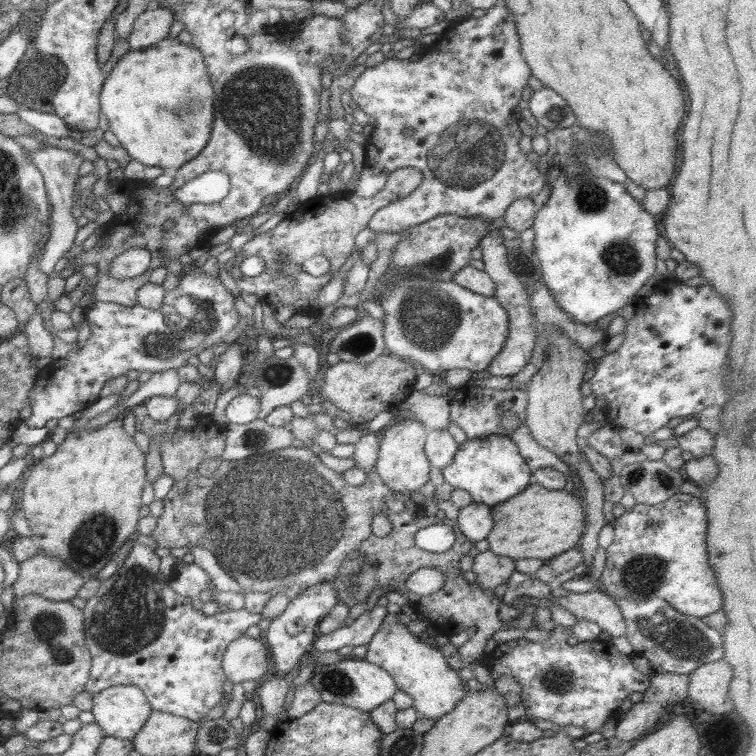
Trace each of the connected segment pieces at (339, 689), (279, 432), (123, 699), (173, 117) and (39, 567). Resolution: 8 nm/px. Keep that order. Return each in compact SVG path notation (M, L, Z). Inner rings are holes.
M346 657L336 663L318 665L310 682L321 692L325 703L346 705L370 712L385 700L390 700L399 689L390 673L366 659Z
M256 419L246 424L229 423L226 432L224 461L241 460L257 453L276 453L292 447L294 434L289 426L275 427Z
M116 685L93 696L92 714L108 736L133 739L149 720L153 708L134 685Z
M168 37L150 48L130 50L113 66L103 84L101 111L108 119L109 130L118 140L117 145L125 148L132 159L172 172L196 158L208 144L213 129L216 94L204 57L198 47Z
M36 553L19 563L20 573L12 586L16 599L42 595L48 600L70 601L86 582L63 560L48 553Z

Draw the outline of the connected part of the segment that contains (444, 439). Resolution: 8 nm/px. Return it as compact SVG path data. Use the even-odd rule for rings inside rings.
M447 428L431 430L427 434L425 454L431 467L440 470L446 468L454 460L458 448L458 442L454 440L454 436L448 432Z

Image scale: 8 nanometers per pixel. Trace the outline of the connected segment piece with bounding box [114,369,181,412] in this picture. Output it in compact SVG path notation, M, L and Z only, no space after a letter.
M177 369L154 372L148 381L138 387L136 392L128 394L123 402L116 403L114 407L124 412L132 410L136 405L145 404L154 396L175 396L180 384Z

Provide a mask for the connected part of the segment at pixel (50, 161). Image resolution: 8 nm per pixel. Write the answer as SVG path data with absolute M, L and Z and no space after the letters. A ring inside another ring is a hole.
M45 146L43 149L31 150L24 148L33 160L36 168L43 174L45 180L45 189L47 190L49 202L53 206L53 211L49 220L50 238L44 246L44 253L41 256L41 269L49 276L54 271L54 265L62 256L74 247L75 240L78 236L78 223L72 215L72 206L74 206L75 186L80 172L82 157L76 155L71 150L62 150L61 148Z

